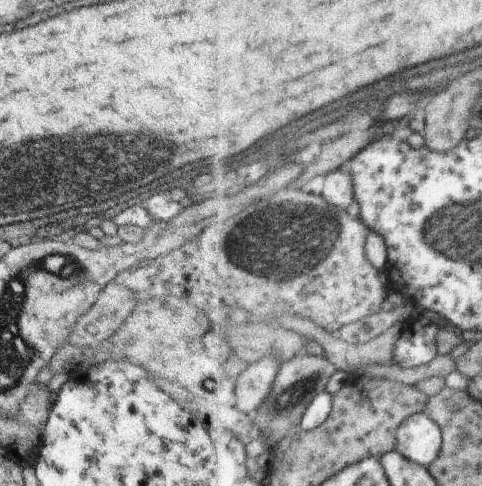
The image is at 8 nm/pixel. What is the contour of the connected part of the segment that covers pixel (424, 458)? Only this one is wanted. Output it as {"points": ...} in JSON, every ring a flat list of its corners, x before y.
{"points":[[422,412,409,416,398,431,398,450,413,463,427,468,444,451,446,434,441,423,432,415]]}

